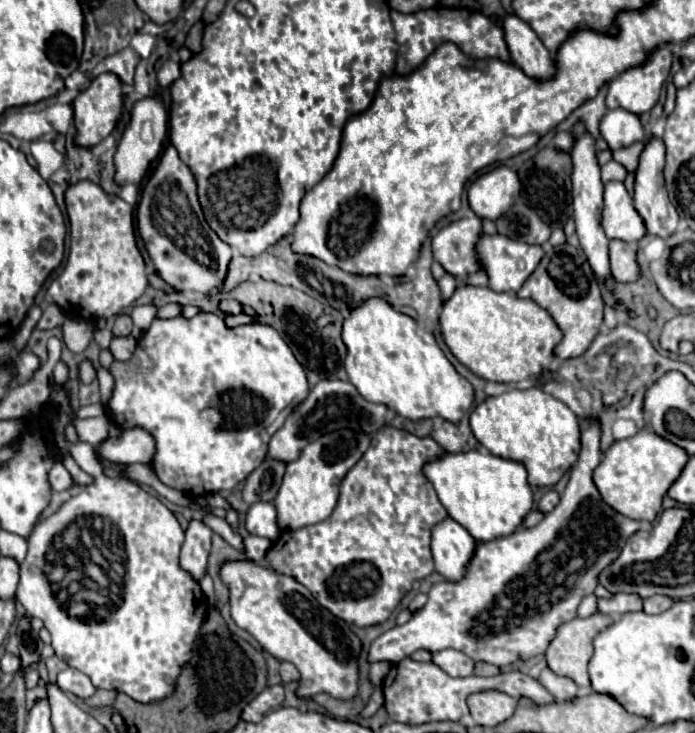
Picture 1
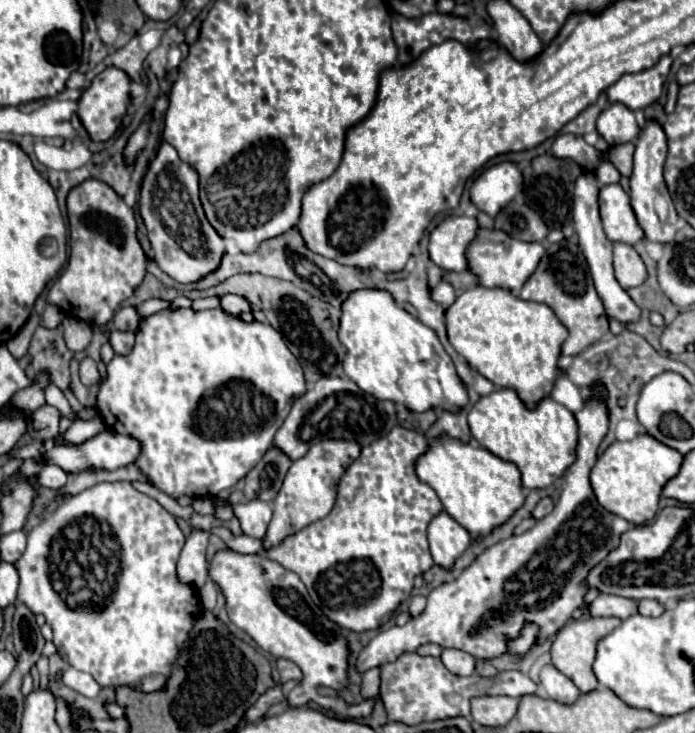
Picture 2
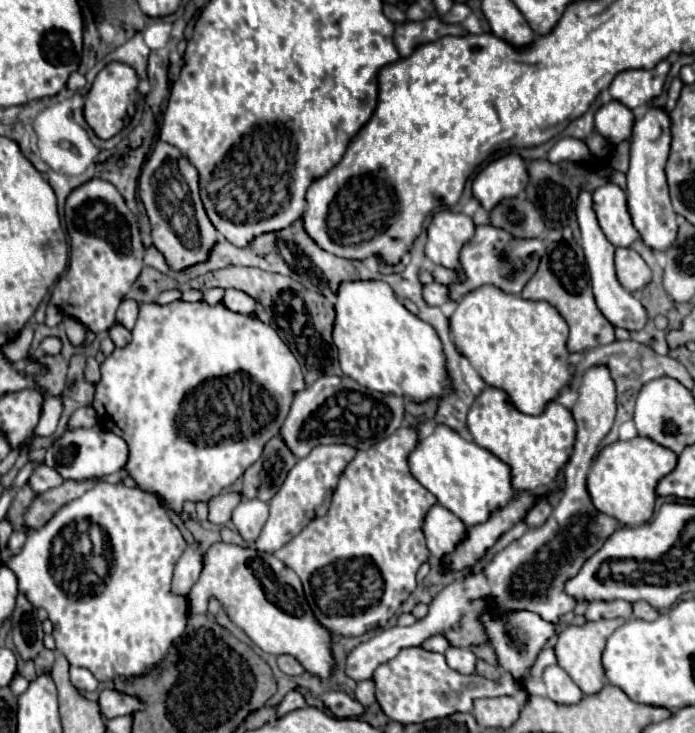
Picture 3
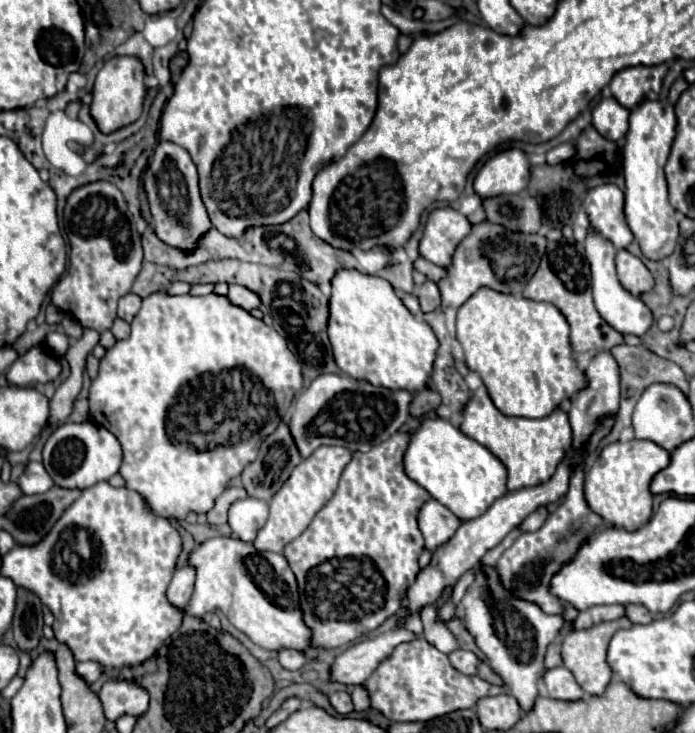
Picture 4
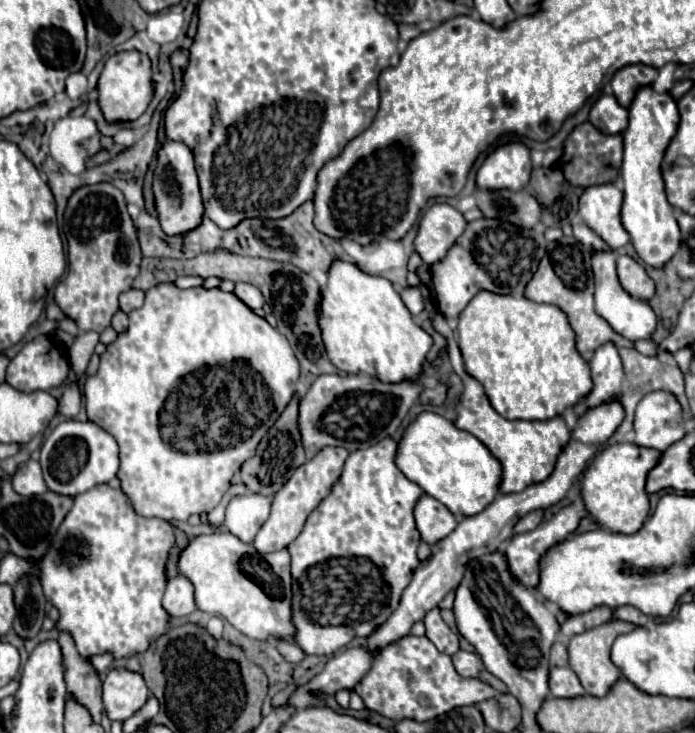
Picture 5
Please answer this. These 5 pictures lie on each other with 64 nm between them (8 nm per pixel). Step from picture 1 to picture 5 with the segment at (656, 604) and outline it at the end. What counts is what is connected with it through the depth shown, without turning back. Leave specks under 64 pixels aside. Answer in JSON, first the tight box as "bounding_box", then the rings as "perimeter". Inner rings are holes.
{"bounding_box":[612,606,648,626],"perimeter":[[[620,606],[614,610],[612,614],[612,620],[626,620],[626,622],[632,622],[636,626],[644,626],[648,622],[648,616],[642,614],[638,608],[634,606]]]}

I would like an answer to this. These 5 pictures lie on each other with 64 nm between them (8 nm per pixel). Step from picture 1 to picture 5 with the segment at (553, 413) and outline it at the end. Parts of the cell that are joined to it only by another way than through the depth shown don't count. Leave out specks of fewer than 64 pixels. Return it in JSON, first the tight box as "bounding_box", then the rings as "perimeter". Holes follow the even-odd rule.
{"bounding_box":[429,312,570,494],"perimeter":[[[433,312],[429,315],[432,321],[434,329],[446,337],[448,341],[448,353],[449,361],[454,372],[462,376],[464,380],[464,392],[456,404],[456,420],[454,420],[454,426],[460,428],[460,430],[466,430],[470,434],[474,434],[488,450],[490,454],[502,464],[502,480],[500,480],[500,492],[502,494],[512,494],[512,492],[522,492],[524,488],[528,488],[530,484],[536,484],[536,482],[542,482],[550,476],[550,472],[554,470],[554,464],[556,464],[556,458],[558,454],[562,452],[564,444],[568,444],[570,440],[570,430],[566,428],[562,416],[556,416],[552,420],[534,420],[534,422],[528,422],[528,420],[506,420],[502,418],[488,402],[484,390],[482,390],[482,384],[476,382],[474,378],[470,378],[466,372],[464,372],[464,366],[462,366],[462,356],[460,356],[460,350],[455,340],[452,338],[453,333],[449,328],[447,321],[440,313]]]}

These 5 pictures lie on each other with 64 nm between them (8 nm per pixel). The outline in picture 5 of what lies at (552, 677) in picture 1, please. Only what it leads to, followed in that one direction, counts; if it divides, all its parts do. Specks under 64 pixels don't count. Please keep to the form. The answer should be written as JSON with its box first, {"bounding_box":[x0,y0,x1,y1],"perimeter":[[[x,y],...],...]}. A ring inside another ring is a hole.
{"bounding_box":[550,668,584,698],"perimeter":[[[552,668],[550,670],[550,694],[554,698],[576,698],[584,694],[576,672],[572,668]]]}

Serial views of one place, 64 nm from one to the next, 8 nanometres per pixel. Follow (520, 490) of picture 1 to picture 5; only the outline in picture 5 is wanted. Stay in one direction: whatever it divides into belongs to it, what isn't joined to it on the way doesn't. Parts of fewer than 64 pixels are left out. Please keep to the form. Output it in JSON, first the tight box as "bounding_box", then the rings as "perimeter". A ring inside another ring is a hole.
{"bounding_box":[396,412,502,516],"perimeter":[[[422,412],[406,426],[398,442],[396,466],[408,480],[442,502],[452,514],[464,516],[482,512],[496,498],[502,472],[500,462],[476,436],[456,428],[450,420],[434,412]]]}

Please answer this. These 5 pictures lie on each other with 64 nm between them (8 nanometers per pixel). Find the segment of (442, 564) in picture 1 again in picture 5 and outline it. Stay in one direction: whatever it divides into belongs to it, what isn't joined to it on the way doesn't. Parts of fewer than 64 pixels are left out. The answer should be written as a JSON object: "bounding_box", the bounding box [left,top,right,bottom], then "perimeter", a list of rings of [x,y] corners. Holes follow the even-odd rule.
{"bounding_box":[414,494,456,544],"perimeter":[[[422,494],[414,508],[416,528],[422,534],[422,540],[428,544],[436,544],[444,536],[448,536],[456,528],[456,518],[444,504],[440,504],[436,498]]]}

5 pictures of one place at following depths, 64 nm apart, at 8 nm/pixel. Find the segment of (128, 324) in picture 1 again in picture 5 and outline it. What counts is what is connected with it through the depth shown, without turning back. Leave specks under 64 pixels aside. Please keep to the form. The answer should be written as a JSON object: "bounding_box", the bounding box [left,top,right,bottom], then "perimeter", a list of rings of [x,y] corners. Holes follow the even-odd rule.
{"bounding_box":[120,288,144,314],"perimeter":[[[130,288],[128,292],[120,294],[120,310],[124,310],[126,314],[134,308],[140,308],[144,304],[144,292],[140,292],[138,288]]]}

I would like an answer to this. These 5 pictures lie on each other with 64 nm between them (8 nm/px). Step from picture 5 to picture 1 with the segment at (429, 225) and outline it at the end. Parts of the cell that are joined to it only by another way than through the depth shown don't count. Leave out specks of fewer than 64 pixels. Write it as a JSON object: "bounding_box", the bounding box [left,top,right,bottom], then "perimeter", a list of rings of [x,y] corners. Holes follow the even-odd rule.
{"bounding_box":[432,216,482,278],"perimeter":[[[478,216],[450,222],[432,238],[434,260],[438,260],[442,268],[456,278],[464,278],[466,274],[480,270],[474,250],[480,234],[482,224]]]}

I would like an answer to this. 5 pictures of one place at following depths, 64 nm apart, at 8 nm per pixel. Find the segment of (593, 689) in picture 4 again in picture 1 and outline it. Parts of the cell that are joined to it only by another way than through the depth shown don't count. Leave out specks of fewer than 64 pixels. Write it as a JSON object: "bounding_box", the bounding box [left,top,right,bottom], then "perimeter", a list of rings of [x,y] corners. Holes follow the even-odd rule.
{"bounding_box":[546,614,612,688],"perimeter":[[[592,614],[588,618],[574,618],[566,624],[562,624],[558,628],[556,638],[550,642],[548,650],[546,650],[546,660],[550,670],[554,670],[560,676],[572,678],[580,688],[590,688],[590,680],[588,680],[588,660],[592,658],[592,640],[596,638],[596,632],[602,632],[604,628],[608,628],[608,624],[612,624],[612,618],[606,614]]]}

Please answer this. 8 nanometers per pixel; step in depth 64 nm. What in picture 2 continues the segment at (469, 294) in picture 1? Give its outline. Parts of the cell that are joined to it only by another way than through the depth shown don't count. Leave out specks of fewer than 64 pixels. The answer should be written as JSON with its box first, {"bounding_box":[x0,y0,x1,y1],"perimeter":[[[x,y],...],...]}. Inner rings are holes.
{"bounding_box":[446,286,568,408],"perimeter":[[[474,286],[462,296],[458,296],[456,302],[446,310],[446,328],[450,344],[460,356],[466,358],[470,368],[482,374],[492,384],[514,390],[522,398],[526,408],[534,408],[540,400],[548,398],[554,388],[554,382],[562,374],[562,370],[558,368],[558,360],[562,356],[562,344],[568,336],[568,330],[552,312],[552,308],[548,308],[548,304],[522,300],[502,288]]]}

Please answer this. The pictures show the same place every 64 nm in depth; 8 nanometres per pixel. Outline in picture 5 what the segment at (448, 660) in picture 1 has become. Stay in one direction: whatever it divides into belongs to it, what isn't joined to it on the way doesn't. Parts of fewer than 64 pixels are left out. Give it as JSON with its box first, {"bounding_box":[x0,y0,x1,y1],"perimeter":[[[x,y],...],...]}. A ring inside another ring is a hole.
{"bounding_box":[452,650,482,678],"perimeter":[[[458,650],[452,656],[452,662],[454,662],[454,668],[460,676],[464,676],[464,678],[478,678],[480,676],[482,666],[480,666],[480,658],[474,652]]]}

